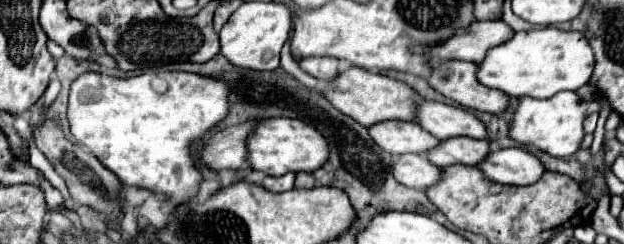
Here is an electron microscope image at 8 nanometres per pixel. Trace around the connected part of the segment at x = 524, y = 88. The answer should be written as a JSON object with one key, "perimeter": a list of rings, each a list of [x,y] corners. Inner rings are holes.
{"perimeter":[[[547,26],[529,32],[515,32],[511,42],[495,46],[495,50],[491,50],[479,64],[477,78],[481,84],[503,90],[509,96],[553,98],[557,92],[579,90],[585,86],[591,80],[593,68],[595,56],[583,32],[563,32]]]}

